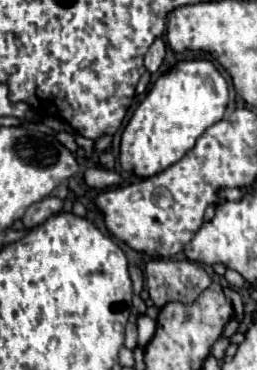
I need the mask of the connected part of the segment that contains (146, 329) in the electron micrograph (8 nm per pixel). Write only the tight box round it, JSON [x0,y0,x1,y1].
[137,315,157,349]

